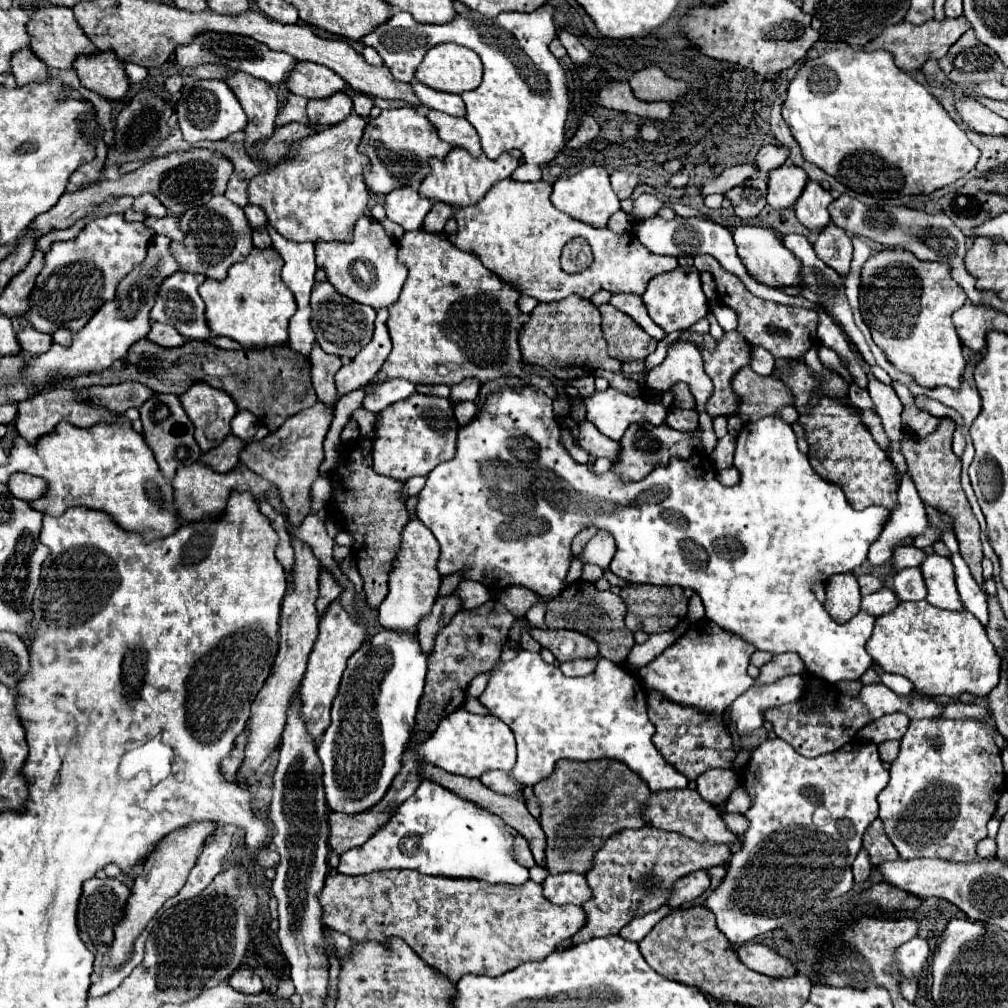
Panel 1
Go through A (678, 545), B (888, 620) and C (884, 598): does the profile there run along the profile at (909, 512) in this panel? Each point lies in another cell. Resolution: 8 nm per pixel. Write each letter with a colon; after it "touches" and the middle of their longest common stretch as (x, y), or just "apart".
A: touches (878, 536)
B: apart
C: apart

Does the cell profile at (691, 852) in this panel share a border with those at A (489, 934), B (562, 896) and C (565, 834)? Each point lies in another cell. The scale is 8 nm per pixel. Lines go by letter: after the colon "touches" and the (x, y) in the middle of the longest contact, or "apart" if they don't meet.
A: touches (582, 926)
B: touches (589, 888)
C: touches (606, 840)

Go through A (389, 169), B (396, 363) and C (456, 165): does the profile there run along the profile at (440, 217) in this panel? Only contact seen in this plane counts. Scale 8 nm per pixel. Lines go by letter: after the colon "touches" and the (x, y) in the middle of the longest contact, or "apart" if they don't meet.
A: apart
B: touches (431, 233)
C: touches (444, 203)

